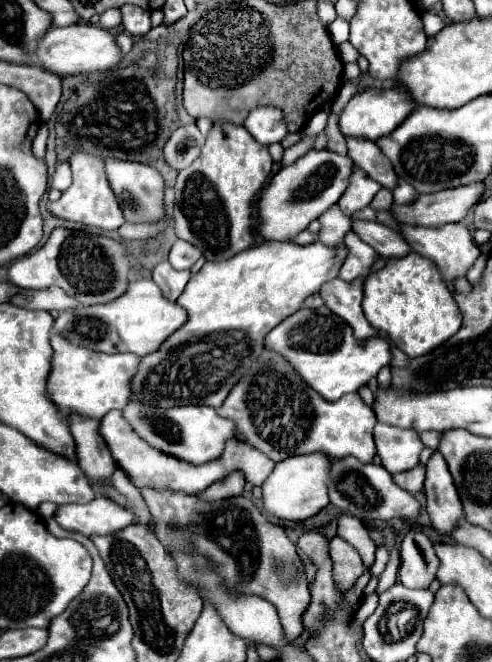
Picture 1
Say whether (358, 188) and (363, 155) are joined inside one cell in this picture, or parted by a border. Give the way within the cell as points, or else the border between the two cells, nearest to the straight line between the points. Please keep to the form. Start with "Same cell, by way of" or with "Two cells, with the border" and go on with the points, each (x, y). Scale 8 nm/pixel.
Two cells, with the border (353, 165), (361, 168), (372, 180), (375, 180), (383, 187)

